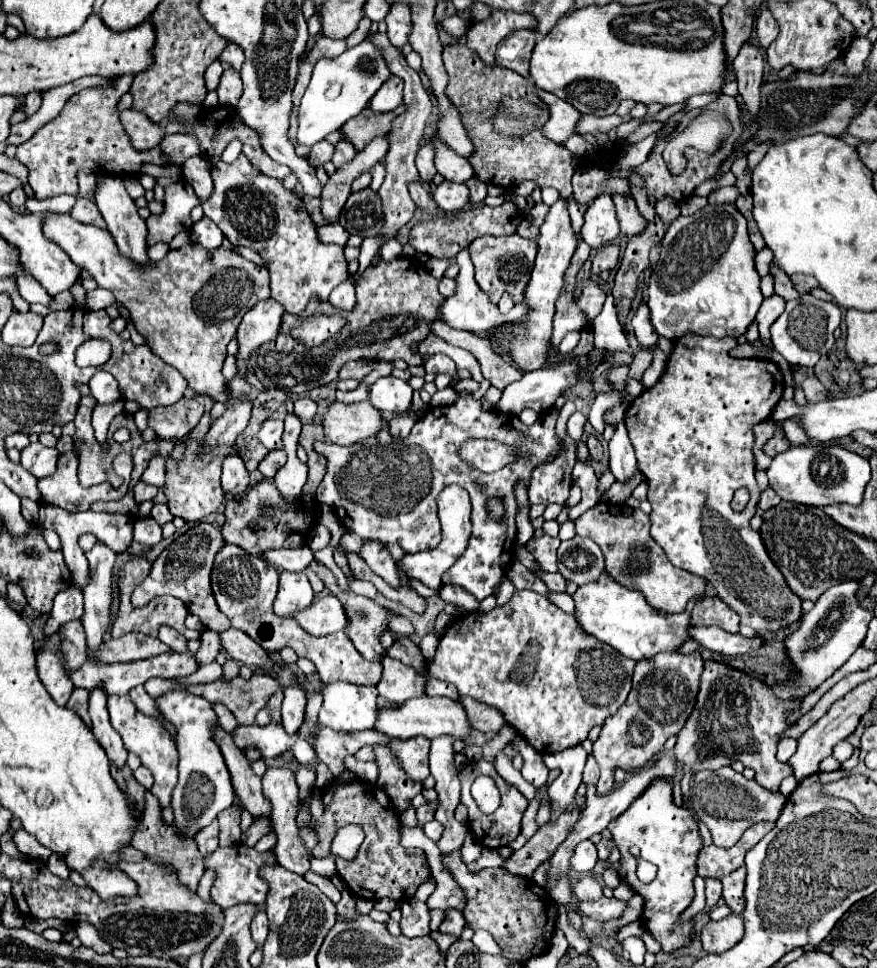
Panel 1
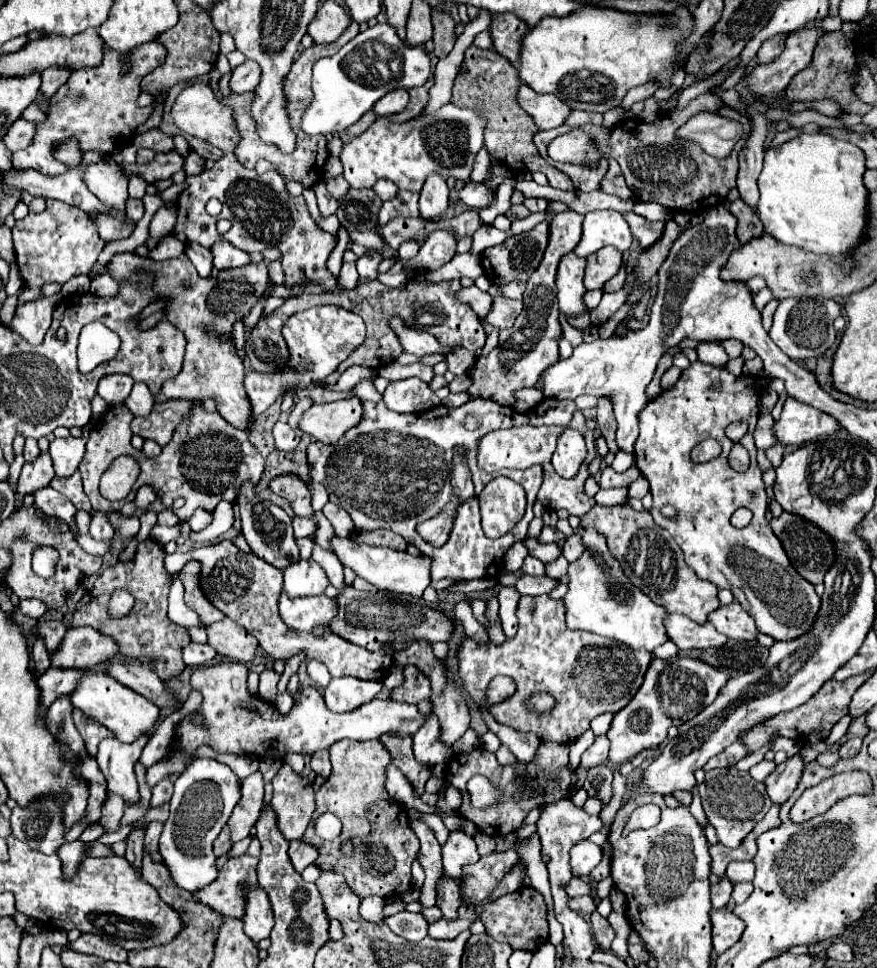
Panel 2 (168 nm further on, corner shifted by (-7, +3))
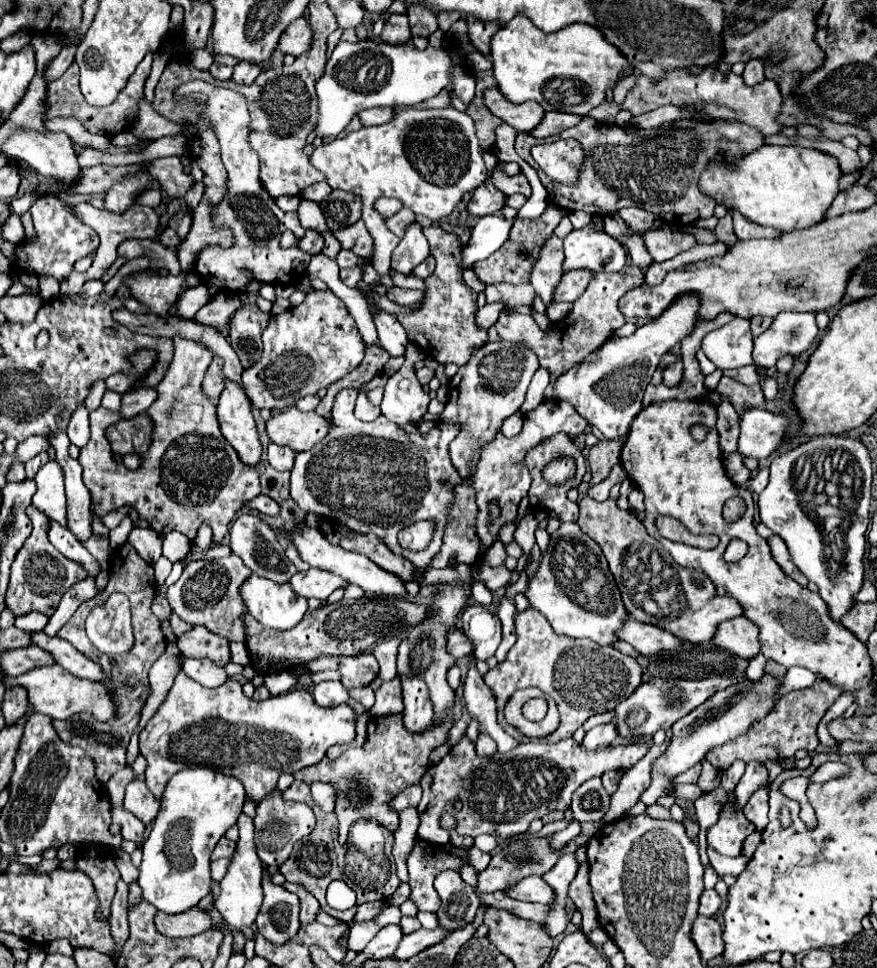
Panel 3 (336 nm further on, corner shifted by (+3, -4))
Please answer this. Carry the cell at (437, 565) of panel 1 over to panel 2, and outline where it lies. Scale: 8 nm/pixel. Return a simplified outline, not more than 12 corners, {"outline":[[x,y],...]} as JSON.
{"outline":[[331,539],[343,567],[381,591],[421,597],[431,559]]}

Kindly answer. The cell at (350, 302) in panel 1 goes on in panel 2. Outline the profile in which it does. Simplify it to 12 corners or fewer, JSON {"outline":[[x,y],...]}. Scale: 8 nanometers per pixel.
{"outline":[[343,263],[339,285],[345,289],[357,287],[355,263]]}

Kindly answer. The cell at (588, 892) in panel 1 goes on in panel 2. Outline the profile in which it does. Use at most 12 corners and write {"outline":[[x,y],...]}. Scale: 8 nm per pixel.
{"outline":[[579,877],[567,883],[565,893],[569,897],[587,895],[591,883]]}

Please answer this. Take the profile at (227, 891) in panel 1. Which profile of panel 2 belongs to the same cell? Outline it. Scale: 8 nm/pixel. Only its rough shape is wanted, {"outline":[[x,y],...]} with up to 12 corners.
{"outline":[[229,859],[219,877],[193,893],[219,915],[243,917],[241,881],[257,879],[257,859]]}

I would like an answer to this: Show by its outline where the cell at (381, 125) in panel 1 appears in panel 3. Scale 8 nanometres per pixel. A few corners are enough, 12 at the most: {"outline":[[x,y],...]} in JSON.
{"outline":[[443,90],[415,108],[447,108],[449,94]]}

